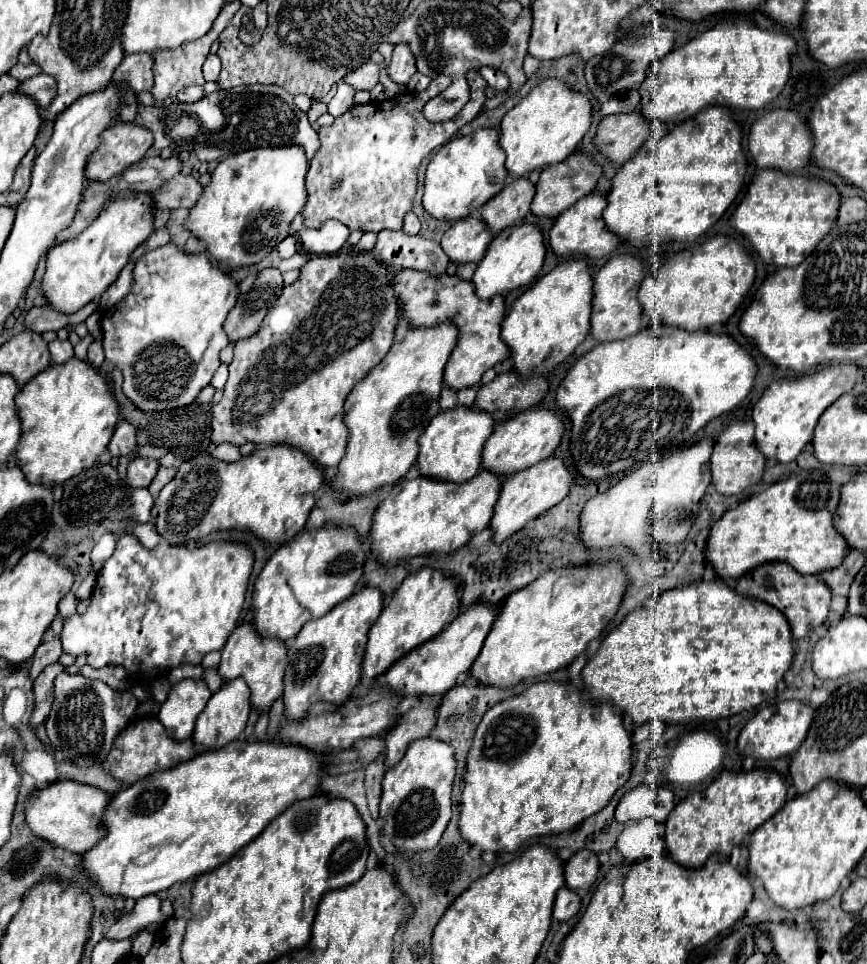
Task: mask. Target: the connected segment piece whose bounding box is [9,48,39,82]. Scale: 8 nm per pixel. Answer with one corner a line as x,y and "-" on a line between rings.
23,48
21,54
19,54
19,62
9,70
9,76
13,76
13,78
19,80
19,82
25,82
25,80
37,76
37,72
39,72
39,70
37,70
37,64
29,58
27,48

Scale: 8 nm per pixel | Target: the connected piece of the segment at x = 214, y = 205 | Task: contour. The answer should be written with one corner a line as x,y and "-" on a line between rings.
297,144
255,148
255,150
239,152
235,156
227,156
217,164
209,186
205,186
203,196
191,210
187,228
207,244
207,252
221,266
241,268
241,266
257,264
265,256
269,256
277,248
277,244
281,244
291,234
293,218
305,208
307,170
309,170
309,160
305,158
305,150

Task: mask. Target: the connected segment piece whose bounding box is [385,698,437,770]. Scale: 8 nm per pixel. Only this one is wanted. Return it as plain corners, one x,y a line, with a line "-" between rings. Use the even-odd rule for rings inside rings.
421,698
421,704
403,714
385,736
385,768
393,768
413,740
429,736
435,726
437,710
429,706
431,698

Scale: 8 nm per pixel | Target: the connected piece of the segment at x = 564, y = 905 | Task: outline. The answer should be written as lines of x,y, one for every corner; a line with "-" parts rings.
563,886
557,892
557,900
555,900
555,906
553,906
553,918
557,922
565,922
565,920
573,918
579,912
579,908
581,908
579,896

